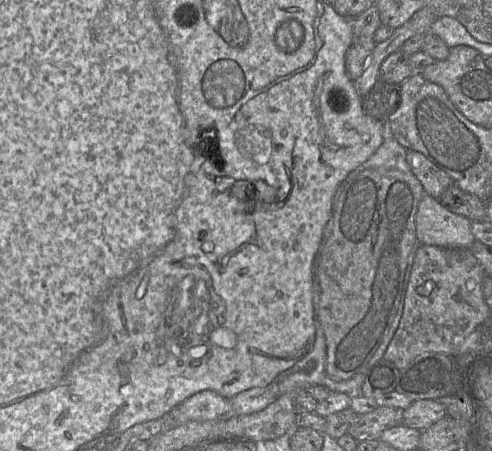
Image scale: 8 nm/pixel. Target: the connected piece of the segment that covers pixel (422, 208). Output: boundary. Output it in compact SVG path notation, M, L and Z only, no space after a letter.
M424 194L416 213L418 242L448 248L470 248L475 238L471 221L447 209L438 199Z

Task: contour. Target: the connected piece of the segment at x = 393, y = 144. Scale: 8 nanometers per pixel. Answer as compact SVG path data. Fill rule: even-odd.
M386 122L382 144L368 160L352 170L342 182L352 181L362 171L369 168L398 169L410 172L411 167L406 160L406 152L407 149L395 139L390 124Z

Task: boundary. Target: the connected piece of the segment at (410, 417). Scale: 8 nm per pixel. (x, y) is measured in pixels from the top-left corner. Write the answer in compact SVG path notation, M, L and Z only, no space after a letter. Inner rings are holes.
M433 399L416 400L403 411L401 424L422 431L445 416L445 407L439 401Z

